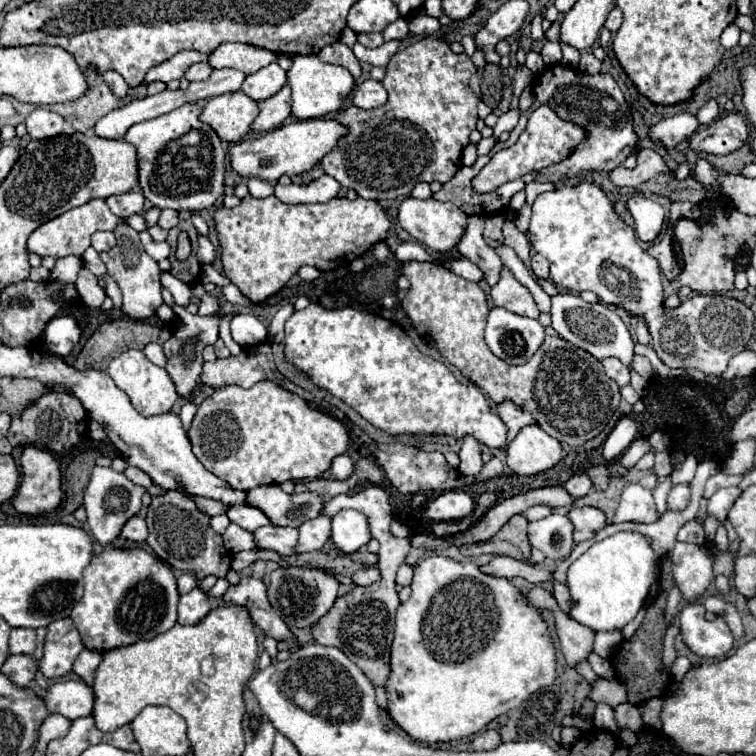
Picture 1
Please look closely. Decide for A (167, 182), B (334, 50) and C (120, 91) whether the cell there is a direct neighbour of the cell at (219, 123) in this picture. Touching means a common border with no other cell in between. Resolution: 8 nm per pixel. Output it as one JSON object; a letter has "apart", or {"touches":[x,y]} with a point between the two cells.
{"A":{"touches":[209,124]},"B":"apart","C":"apart"}

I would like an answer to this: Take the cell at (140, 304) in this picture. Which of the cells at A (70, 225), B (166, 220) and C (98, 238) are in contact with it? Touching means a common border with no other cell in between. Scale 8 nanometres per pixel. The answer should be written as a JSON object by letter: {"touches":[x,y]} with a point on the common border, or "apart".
{"A":{"touches":[127,224]},"B":"apart","C":{"touches":[115,241]}}

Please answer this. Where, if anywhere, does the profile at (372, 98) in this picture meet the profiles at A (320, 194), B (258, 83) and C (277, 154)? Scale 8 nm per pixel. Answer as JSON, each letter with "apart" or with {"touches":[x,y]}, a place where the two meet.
{"A":"apart","B":"apart","C":"apart"}

